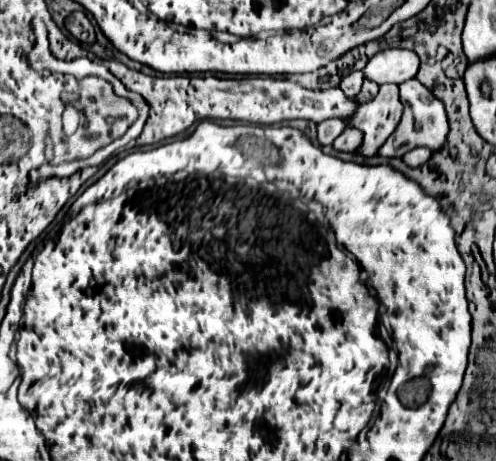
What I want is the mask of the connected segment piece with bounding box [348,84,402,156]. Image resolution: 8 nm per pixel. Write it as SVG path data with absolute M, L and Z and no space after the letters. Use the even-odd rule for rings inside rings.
M382 84L378 96L360 106L358 112L350 118L350 126L364 132L362 146L356 150L360 156L376 156L384 140L394 132L402 116L402 104L398 100L396 84Z

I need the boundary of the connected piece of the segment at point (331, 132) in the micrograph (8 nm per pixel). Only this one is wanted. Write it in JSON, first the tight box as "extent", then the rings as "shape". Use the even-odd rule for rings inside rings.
{"extent":[317,118,344,146],"shape":[[[339,118],[325,120],[317,125],[317,139],[322,146],[331,145],[334,138],[344,130],[344,122]]]}

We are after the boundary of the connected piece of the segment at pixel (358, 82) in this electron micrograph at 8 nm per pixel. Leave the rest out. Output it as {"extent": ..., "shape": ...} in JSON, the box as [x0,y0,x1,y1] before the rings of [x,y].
{"extent":[340,71,363,100],"shape":[[[354,71],[343,77],[340,81],[340,89],[348,96],[350,99],[355,100],[357,94],[361,90],[363,84],[363,72]]]}

